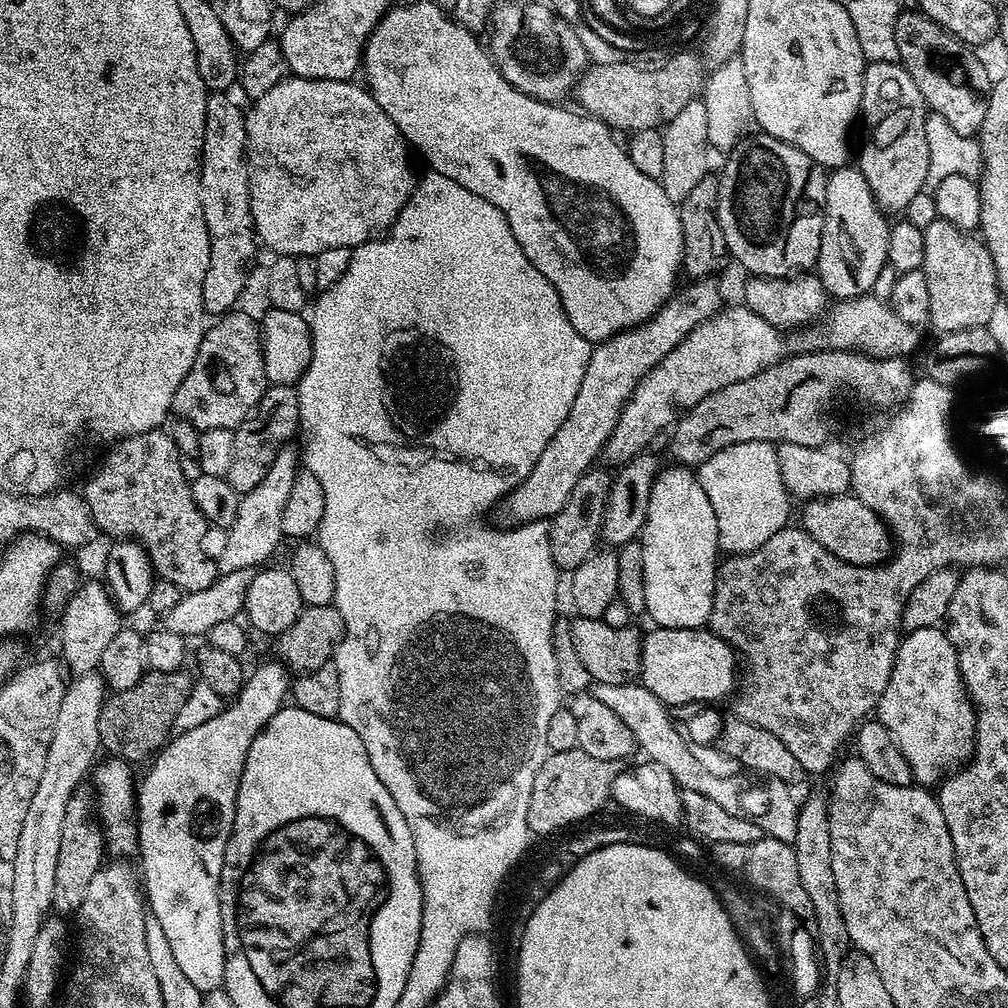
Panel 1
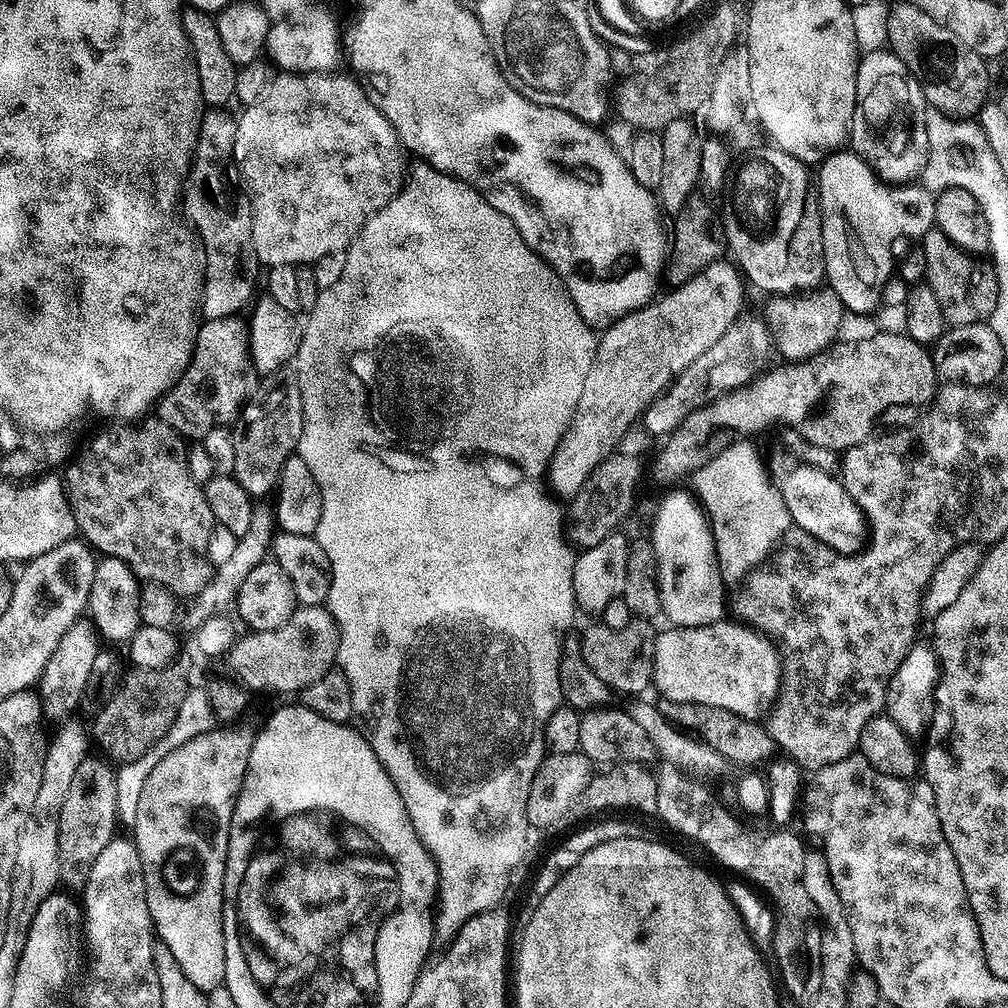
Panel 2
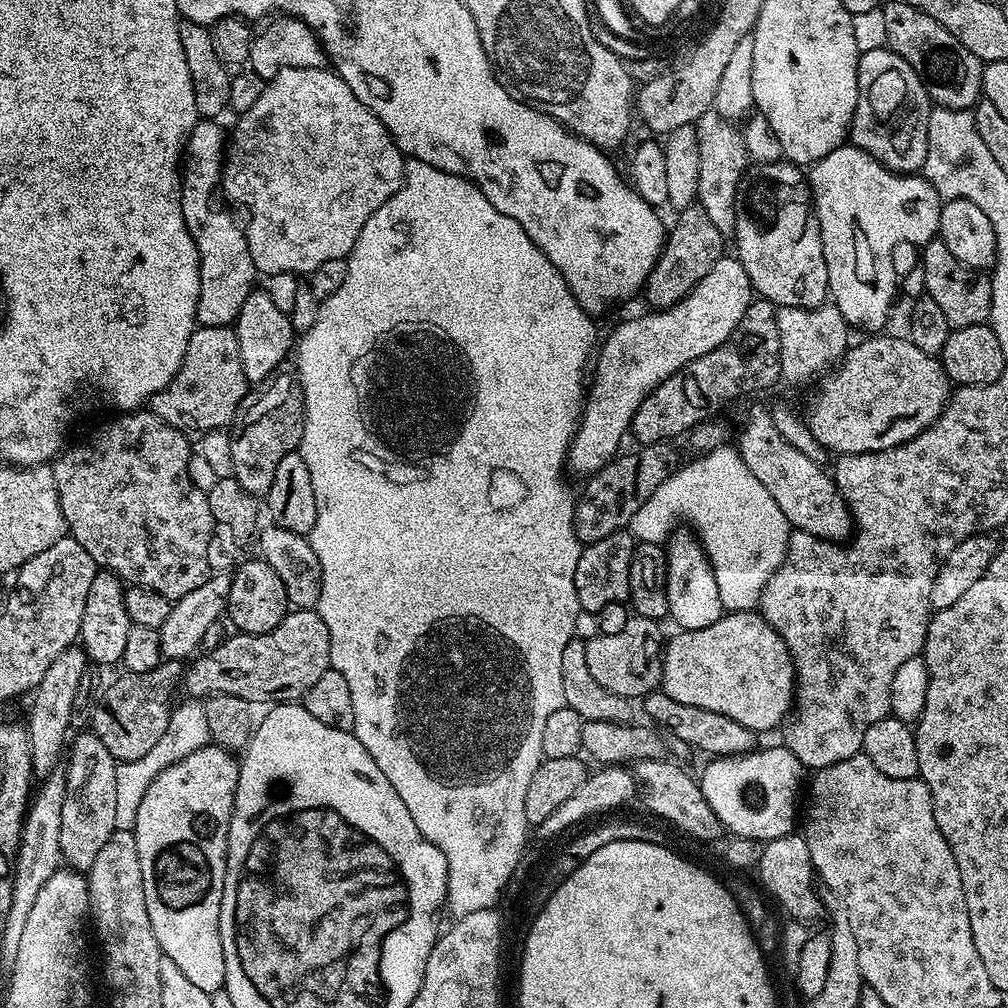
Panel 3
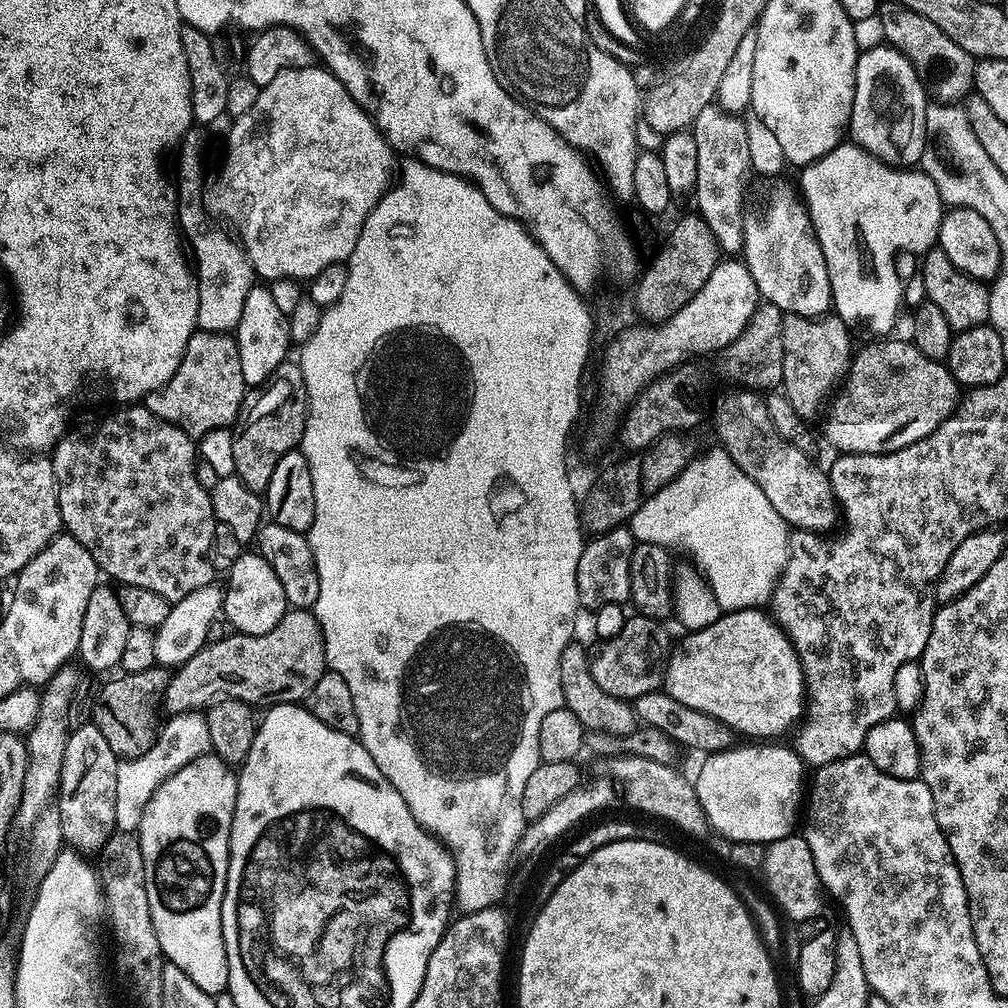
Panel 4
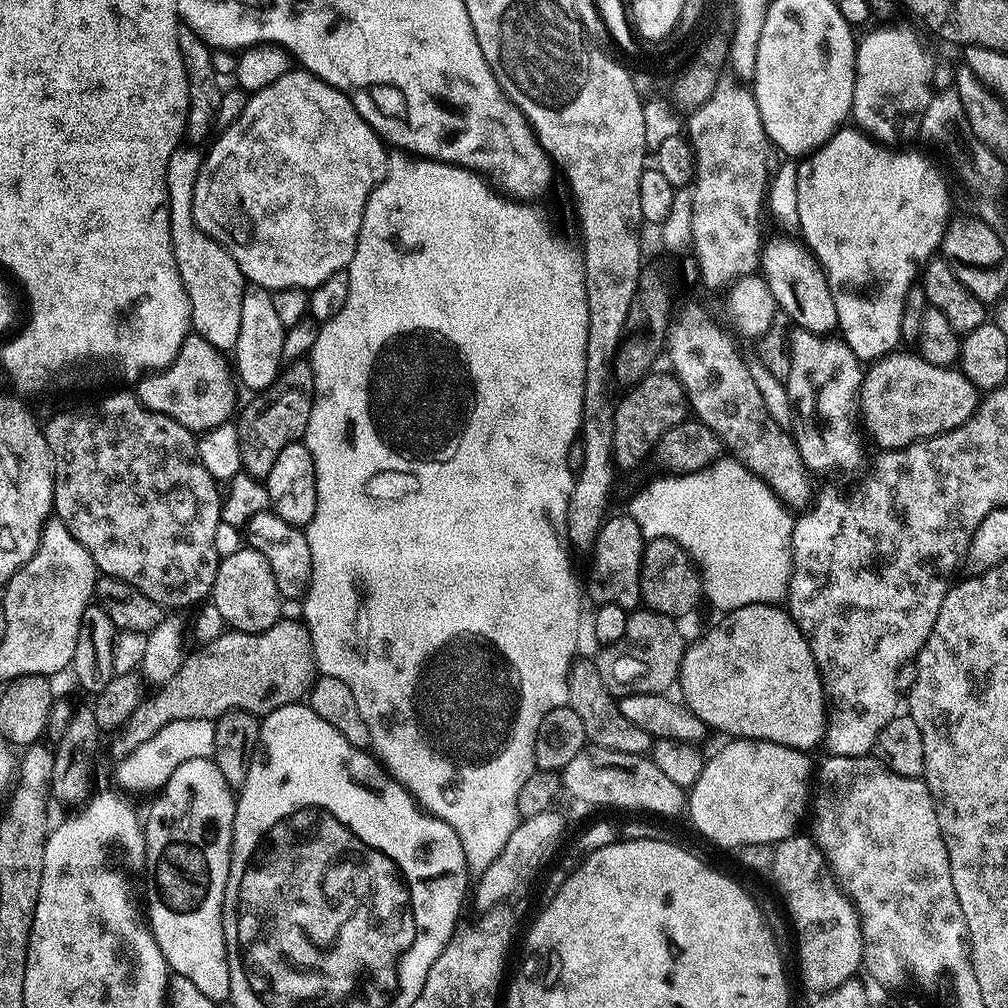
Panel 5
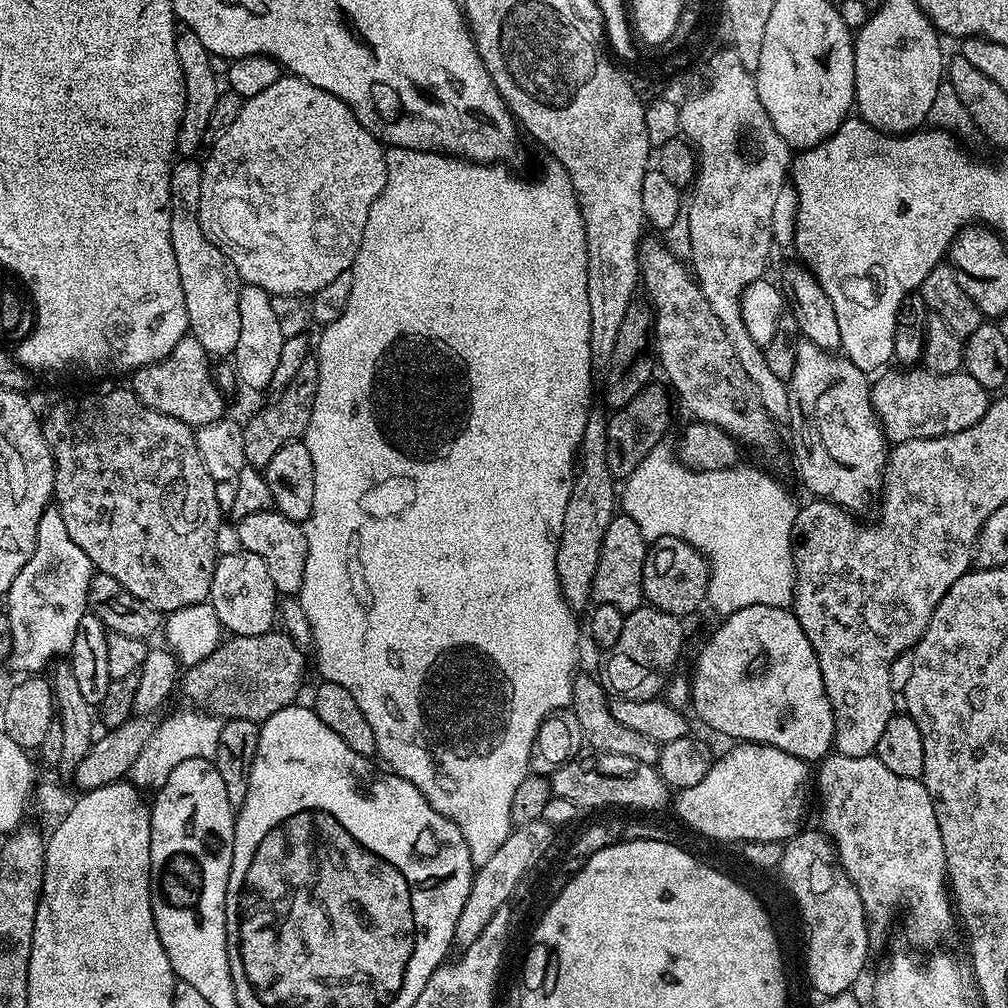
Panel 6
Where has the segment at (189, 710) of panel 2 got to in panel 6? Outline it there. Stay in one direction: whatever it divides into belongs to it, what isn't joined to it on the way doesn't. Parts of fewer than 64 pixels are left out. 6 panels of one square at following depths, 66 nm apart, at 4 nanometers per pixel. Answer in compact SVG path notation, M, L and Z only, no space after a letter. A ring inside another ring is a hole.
M203 710L192 711L196 712L176 712L173 716L168 716L165 720L161 719L157 723L150 742L146 742L146 746L140 751L130 769L131 783L137 789L160 789L166 782L166 778L170 778L174 766L179 766L190 758L213 759L218 750L221 721Z

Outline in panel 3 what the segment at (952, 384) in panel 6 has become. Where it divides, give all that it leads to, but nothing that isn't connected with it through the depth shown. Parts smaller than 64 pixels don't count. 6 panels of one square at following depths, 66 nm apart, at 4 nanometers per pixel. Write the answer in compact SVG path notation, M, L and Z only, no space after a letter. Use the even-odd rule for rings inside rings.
M872 334L861 344L853 343L842 357L842 363L823 377L820 389L812 400L807 426L814 438L832 454L850 452L881 452L895 446L928 428L944 411L950 395L950 381L944 375L939 359L914 346L911 340L900 336Z

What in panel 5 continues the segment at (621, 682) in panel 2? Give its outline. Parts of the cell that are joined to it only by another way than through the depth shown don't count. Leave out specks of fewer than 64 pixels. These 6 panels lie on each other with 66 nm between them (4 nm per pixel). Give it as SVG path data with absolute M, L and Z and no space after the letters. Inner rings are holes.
M633 611L626 622L623 638L616 644L607 645L599 653L595 661L597 670L605 678L611 677L612 672L616 680L644 680L642 688L645 692L667 693L668 687L677 683L686 647L686 639L676 624L679 623L673 617L657 612Z

